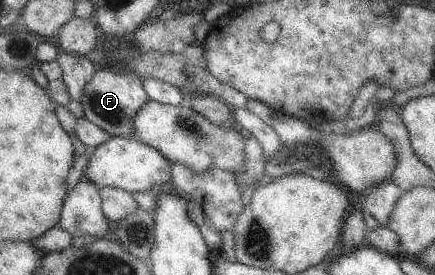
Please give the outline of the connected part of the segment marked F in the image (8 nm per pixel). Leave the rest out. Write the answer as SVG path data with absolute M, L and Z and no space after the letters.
M98 69L94 76L84 85L79 102L82 103L85 117L111 137L134 137L134 115L148 102L149 98L143 87L143 79L128 71Z

